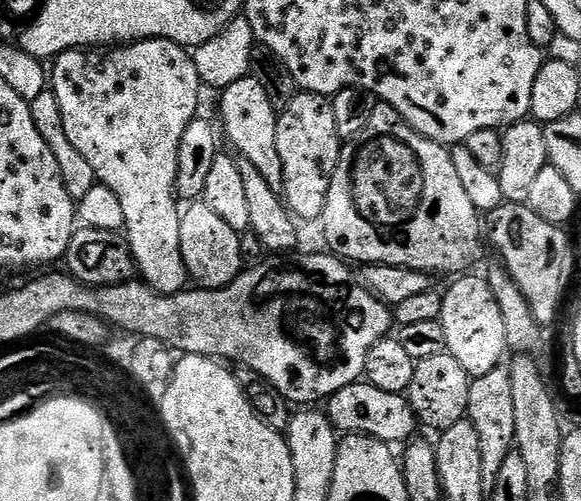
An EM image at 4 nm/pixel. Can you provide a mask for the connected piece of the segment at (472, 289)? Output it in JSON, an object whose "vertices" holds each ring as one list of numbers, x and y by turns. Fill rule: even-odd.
{"vertices":[[462,275,449,289,443,292,443,310,441,311,441,325,443,326,443,334,447,334,446,352,455,358,455,362,459,362,459,366,463,366,463,370,467,370,470,378,474,376,482,376,490,370,495,370,502,363,501,360,507,355,505,343,507,342,507,333,503,326,503,310,499,310,499,302,495,302,495,294,491,294,491,286,488,279,477,276]]}

